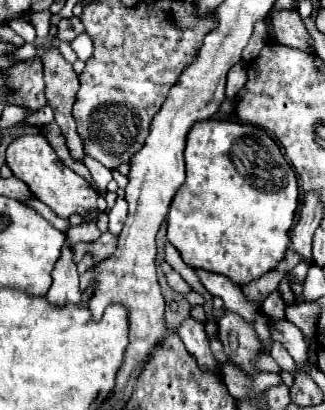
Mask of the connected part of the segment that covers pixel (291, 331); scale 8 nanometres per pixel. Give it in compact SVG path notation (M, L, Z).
M283 319L283 321L273 321L271 337L273 337L273 341L279 341L279 343L289 351L289 355L295 359L297 371L305 371L309 345L307 345L301 329L295 327L293 323L289 323L287 319Z

